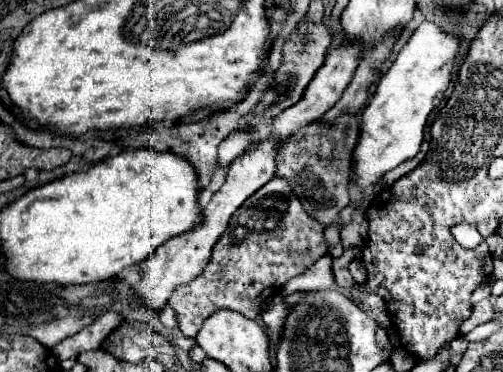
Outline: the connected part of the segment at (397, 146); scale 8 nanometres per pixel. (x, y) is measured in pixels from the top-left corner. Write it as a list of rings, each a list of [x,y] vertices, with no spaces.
[[[425,20],[401,48],[393,66],[381,76],[371,102],[363,110],[361,138],[353,154],[357,184],[363,188],[363,196],[371,196],[373,184],[385,172],[419,152],[427,118],[445,100],[459,48],[461,24],[455,24],[455,30],[447,32],[441,26]]]

